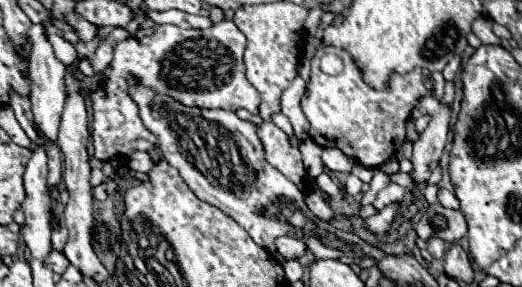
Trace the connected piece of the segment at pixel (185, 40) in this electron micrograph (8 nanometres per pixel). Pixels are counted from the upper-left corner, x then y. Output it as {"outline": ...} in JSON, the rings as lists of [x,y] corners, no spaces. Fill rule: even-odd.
{"outline":[[[222,20],[206,30],[184,30],[174,24],[162,24],[150,36],[130,36],[120,42],[114,48],[108,74],[100,84],[104,88],[94,88],[88,94],[94,110],[94,158],[108,162],[112,158],[130,156],[134,150],[154,152],[158,148],[156,136],[150,134],[138,116],[138,104],[128,92],[128,78],[136,78],[140,86],[156,94],[168,94],[184,106],[222,110],[244,108],[250,114],[258,114],[262,100],[246,78],[244,50],[246,36],[230,20]]]}

